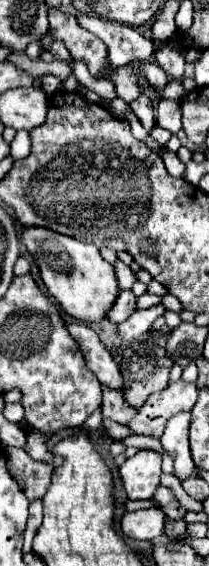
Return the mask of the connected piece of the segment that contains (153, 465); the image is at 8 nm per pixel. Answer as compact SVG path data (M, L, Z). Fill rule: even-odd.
M136 452L120 468L122 488L130 500L150 500L156 486L160 484L160 454L156 452Z

